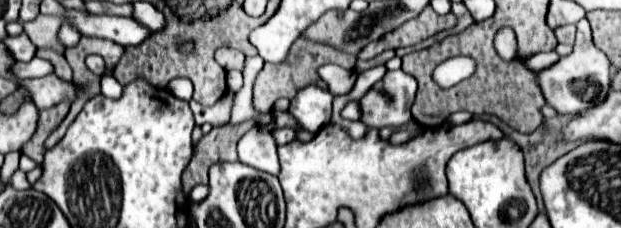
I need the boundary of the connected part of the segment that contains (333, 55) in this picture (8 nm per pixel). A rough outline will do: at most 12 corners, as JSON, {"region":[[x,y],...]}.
{"region":[[311,40],[295,42],[279,64],[265,62],[253,106],[270,112],[307,84],[327,90],[317,68],[353,70],[355,56]]}

